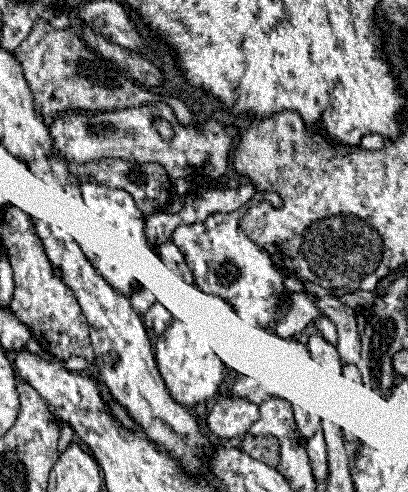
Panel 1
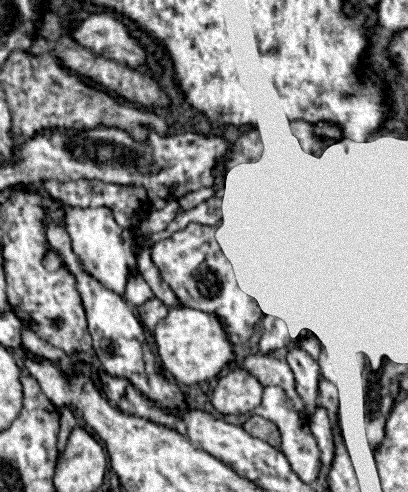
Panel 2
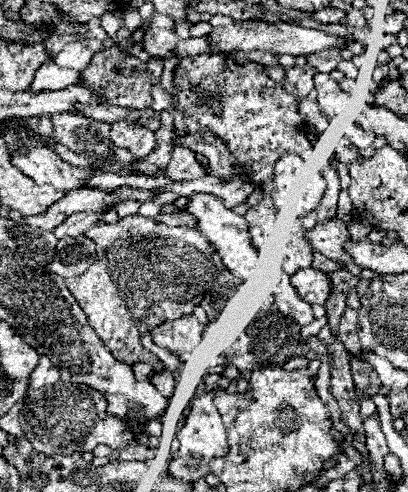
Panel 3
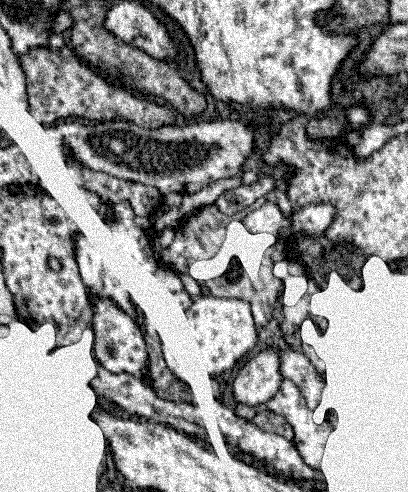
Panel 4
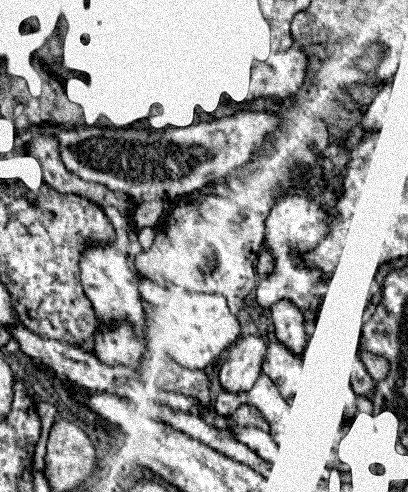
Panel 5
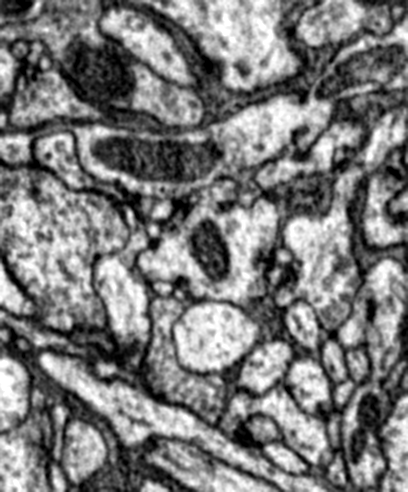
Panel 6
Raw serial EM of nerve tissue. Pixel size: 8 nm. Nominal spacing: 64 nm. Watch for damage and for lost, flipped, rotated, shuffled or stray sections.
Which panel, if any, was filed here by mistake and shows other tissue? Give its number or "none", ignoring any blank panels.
3

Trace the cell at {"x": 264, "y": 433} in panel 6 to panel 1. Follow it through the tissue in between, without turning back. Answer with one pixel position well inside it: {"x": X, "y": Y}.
{"x": 265, "y": 448}

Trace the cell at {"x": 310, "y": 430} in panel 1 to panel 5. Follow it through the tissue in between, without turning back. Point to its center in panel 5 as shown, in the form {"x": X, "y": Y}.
{"x": 290, "y": 330}

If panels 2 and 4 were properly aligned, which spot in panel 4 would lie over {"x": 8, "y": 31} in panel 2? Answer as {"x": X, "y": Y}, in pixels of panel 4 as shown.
{"x": 27, "y": 23}

